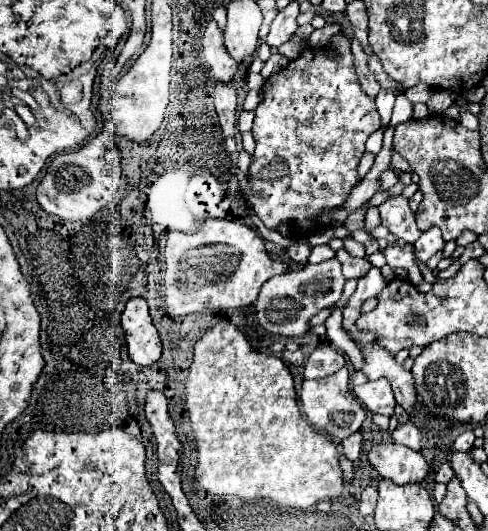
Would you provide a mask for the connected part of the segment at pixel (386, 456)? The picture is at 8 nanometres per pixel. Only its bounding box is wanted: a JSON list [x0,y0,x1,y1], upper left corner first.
[367,444,429,484]

